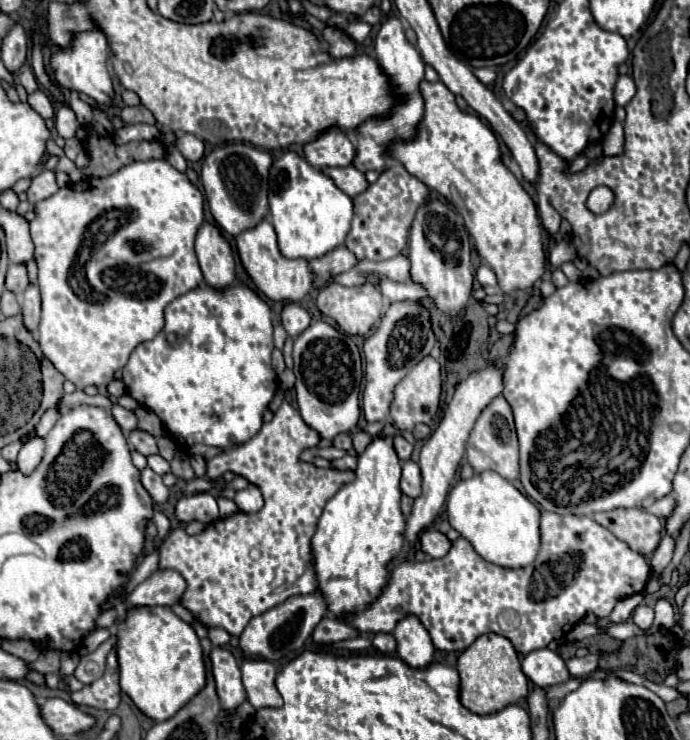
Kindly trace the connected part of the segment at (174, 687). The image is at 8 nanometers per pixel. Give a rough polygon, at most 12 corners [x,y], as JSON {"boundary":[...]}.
{"boundary":[[167,606],[117,626],[123,692],[169,720],[207,682],[195,630]]}

